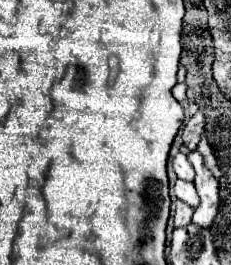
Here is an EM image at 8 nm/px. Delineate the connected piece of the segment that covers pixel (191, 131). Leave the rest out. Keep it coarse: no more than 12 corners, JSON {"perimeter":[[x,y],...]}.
{"perimeter":[[198,110],[182,128],[188,150],[196,150],[205,132],[205,116]]}

